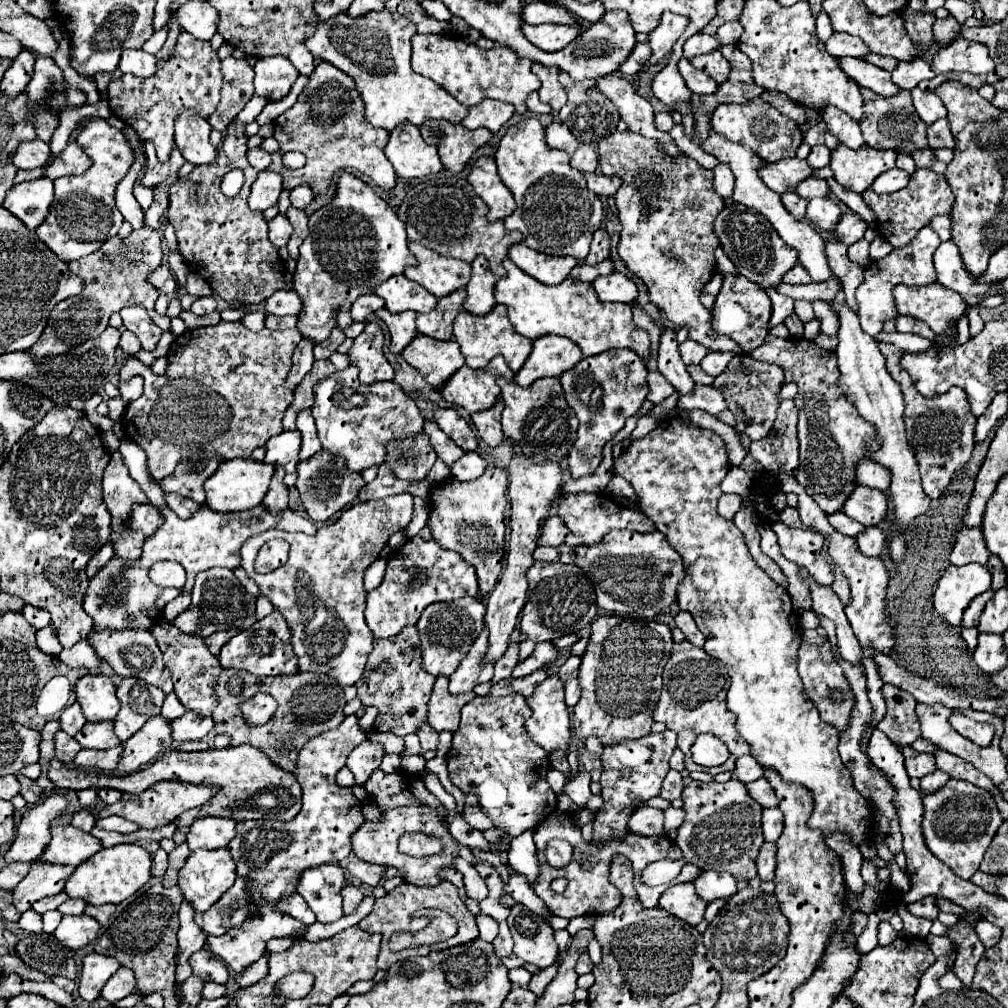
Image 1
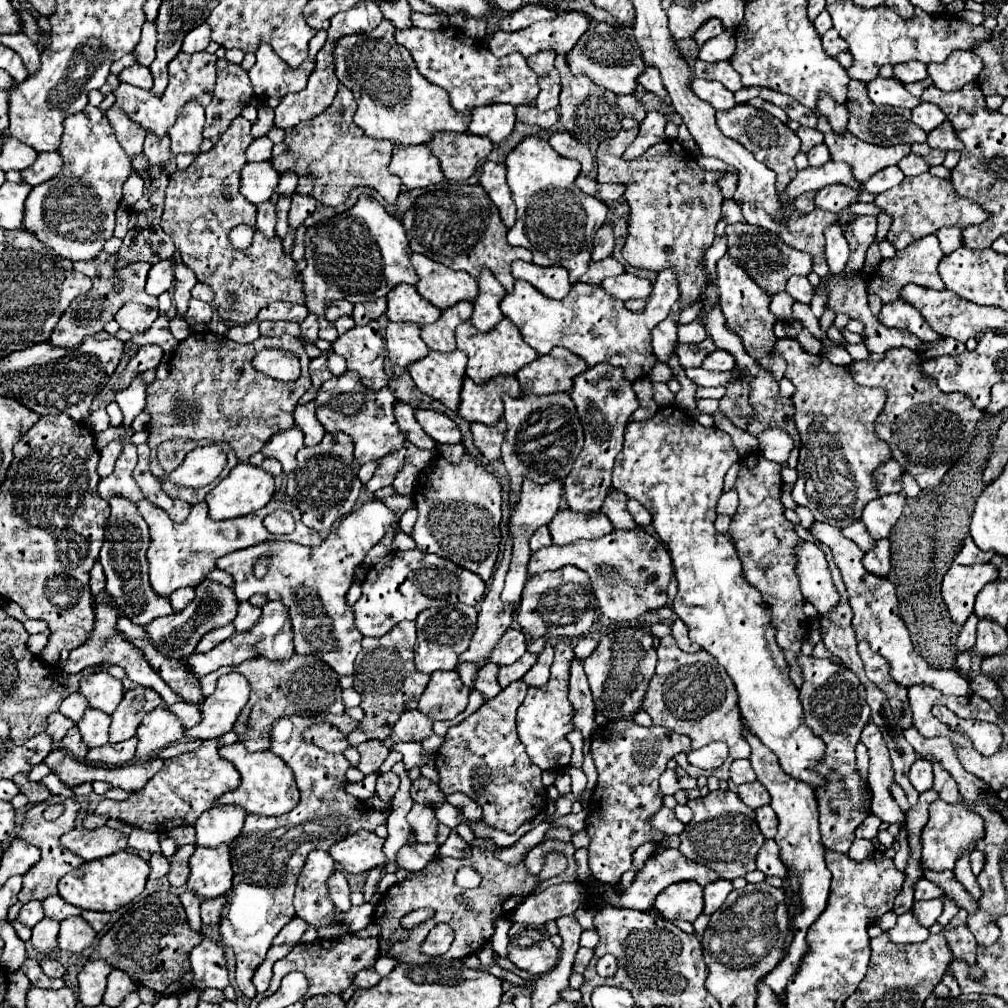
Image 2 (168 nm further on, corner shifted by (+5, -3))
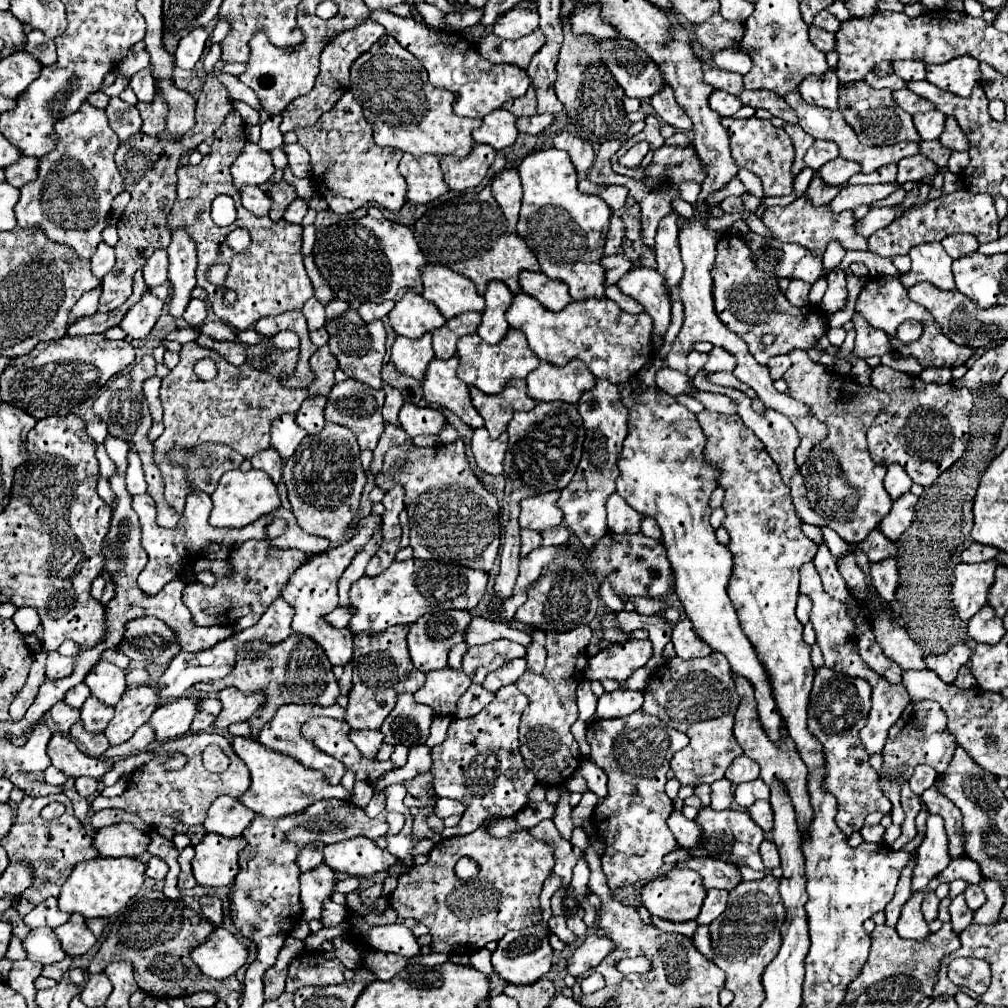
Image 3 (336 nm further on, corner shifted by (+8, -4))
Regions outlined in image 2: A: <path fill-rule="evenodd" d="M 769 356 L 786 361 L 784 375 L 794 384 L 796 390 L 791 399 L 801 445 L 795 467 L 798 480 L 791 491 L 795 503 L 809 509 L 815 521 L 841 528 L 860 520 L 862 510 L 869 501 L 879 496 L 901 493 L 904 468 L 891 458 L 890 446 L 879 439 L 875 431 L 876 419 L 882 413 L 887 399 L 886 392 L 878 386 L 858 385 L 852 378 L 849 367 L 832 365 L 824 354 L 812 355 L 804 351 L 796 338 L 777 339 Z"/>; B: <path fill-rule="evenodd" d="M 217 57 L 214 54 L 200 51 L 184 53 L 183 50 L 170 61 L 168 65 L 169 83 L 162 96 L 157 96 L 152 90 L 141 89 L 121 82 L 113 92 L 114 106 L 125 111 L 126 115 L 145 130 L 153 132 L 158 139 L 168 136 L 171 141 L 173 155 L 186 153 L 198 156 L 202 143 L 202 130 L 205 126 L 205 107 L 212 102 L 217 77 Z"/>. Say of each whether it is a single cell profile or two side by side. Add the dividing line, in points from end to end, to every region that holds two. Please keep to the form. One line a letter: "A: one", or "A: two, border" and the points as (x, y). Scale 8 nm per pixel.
A: two, border (891, 458), (879, 465), (872, 474), (874, 487), (879, 495)
B: two, border (204, 107), (194, 100), (187, 102), (177, 112), (175, 121), (168, 129), (167, 135)

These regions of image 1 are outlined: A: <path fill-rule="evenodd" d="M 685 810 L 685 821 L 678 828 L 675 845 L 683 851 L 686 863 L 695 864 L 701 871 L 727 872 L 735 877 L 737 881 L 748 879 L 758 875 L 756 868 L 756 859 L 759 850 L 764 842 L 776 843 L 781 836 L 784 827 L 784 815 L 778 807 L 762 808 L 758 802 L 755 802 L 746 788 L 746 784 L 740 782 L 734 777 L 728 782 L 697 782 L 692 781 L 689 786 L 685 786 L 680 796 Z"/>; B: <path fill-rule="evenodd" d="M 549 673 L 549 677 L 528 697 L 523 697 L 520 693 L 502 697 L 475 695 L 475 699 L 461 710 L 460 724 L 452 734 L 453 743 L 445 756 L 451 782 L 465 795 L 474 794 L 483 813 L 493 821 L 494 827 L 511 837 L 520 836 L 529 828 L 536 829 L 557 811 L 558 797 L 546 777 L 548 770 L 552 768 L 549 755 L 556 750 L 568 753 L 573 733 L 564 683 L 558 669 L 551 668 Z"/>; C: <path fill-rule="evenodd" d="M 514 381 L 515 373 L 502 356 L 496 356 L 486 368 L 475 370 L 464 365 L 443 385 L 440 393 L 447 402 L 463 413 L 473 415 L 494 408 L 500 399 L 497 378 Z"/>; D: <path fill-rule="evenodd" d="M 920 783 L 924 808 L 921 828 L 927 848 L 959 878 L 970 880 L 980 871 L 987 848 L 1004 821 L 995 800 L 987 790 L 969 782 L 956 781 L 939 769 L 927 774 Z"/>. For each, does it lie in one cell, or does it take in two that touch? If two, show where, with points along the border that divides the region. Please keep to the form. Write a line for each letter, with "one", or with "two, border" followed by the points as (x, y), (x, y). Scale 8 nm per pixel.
A: two, border (763, 808), (761, 811), (761, 831), (766, 841)
B: two, border (526, 697), (525, 703), (528, 714), (523, 725), (531, 739), (549, 754)
C: one
D: two, border (950, 778), (936, 792), (930, 792), (922, 796)

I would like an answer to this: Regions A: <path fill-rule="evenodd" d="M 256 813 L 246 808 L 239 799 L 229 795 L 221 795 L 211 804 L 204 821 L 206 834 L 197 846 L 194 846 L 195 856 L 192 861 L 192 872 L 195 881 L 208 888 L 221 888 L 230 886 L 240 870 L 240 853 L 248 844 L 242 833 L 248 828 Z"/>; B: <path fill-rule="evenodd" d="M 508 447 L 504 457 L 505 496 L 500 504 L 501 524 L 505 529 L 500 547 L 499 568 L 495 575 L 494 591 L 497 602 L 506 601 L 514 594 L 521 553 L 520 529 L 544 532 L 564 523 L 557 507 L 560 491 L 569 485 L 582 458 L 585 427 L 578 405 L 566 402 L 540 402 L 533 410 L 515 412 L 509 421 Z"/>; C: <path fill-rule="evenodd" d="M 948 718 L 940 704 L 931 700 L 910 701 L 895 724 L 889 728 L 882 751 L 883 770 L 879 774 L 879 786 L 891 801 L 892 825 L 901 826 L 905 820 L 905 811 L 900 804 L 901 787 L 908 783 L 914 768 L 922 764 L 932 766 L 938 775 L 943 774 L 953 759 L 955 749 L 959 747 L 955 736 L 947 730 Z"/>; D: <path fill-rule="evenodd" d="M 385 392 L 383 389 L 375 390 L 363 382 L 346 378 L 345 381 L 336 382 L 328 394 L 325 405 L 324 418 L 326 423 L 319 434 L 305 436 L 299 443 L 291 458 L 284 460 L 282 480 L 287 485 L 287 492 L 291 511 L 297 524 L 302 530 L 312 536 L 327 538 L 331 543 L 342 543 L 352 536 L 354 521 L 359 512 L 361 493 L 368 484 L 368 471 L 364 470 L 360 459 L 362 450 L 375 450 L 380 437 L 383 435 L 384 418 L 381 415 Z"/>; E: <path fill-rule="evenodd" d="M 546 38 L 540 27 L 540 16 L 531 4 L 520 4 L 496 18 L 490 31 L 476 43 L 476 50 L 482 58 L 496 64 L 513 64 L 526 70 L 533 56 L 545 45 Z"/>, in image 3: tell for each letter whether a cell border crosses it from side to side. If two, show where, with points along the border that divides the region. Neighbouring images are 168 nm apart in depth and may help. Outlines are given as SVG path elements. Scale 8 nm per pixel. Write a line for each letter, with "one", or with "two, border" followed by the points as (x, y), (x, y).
A: two, border (206, 833), (216, 832), (227, 837), (241, 836)
B: two, border (559, 491), (547, 491), (526, 497), (519, 504), (517, 521), (520, 528)
C: one
D: two, border (326, 421), (346, 426), (354, 434), (361, 450)
E: two, border (539, 27), (517, 39), (502, 38), (489, 31)

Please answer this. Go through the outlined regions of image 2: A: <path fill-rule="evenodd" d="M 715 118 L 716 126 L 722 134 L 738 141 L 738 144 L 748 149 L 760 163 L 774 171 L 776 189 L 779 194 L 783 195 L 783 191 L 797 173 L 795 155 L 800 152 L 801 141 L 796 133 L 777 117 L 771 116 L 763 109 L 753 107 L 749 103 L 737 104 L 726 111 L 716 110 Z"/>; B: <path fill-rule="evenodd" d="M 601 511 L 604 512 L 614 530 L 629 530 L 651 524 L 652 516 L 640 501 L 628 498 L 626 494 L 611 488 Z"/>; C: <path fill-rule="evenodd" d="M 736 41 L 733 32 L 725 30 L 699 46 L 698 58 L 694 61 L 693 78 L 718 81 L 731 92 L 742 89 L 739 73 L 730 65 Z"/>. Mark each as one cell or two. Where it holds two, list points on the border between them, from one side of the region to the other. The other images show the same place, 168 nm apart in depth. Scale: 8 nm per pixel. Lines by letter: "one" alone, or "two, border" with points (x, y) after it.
A: one
B: two, border (629, 498), (626, 501), (627, 512), (637, 525)
C: two, border (698, 58), (709, 62), (728, 60)

